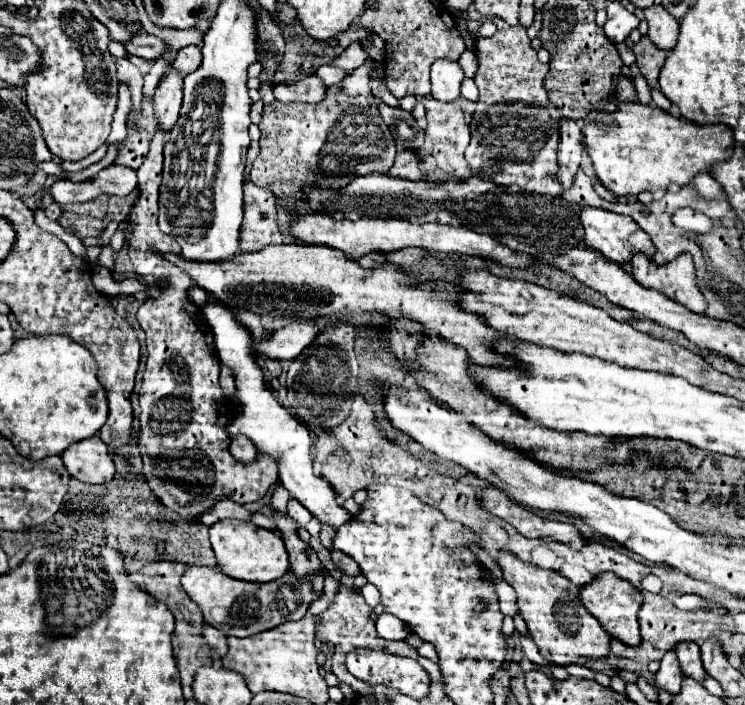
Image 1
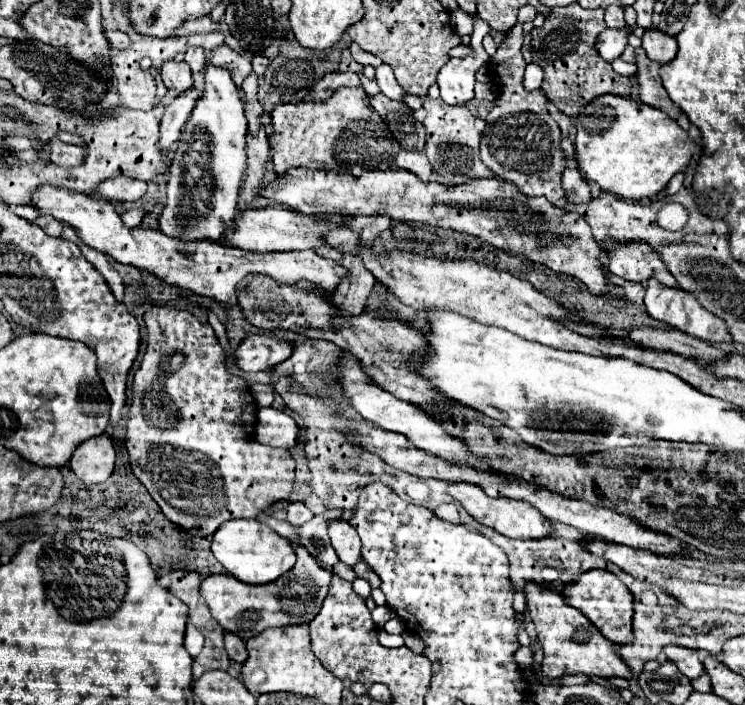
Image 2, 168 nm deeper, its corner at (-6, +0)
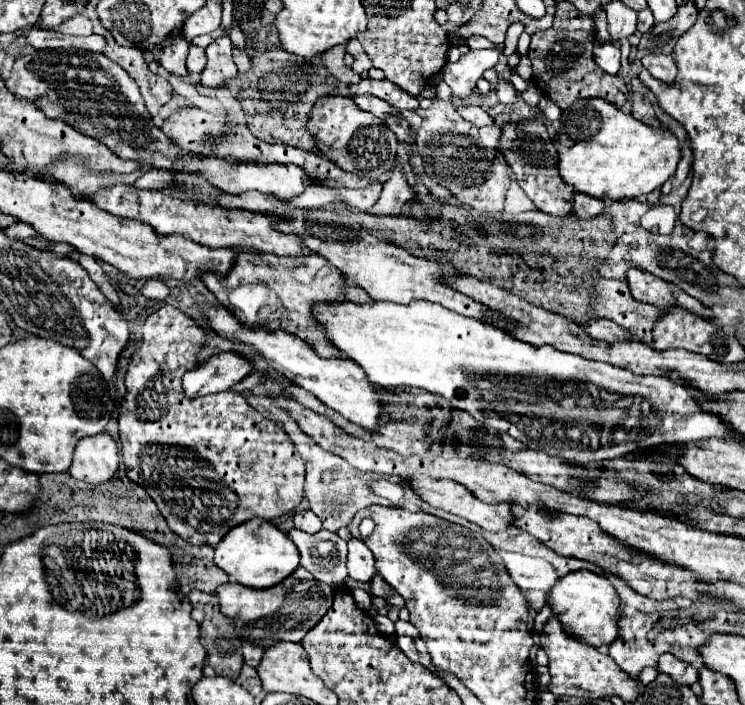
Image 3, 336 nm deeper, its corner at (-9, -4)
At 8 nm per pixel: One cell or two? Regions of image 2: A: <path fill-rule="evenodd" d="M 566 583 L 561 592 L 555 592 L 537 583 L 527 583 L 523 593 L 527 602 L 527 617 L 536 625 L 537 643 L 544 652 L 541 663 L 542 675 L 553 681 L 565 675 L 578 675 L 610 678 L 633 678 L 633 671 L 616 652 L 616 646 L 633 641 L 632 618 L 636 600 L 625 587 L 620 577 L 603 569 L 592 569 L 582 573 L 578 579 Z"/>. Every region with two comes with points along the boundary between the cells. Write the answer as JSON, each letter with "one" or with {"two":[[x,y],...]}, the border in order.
{"A":{"two":[[561,591],[568,604],[574,606],[616,645]]}}

